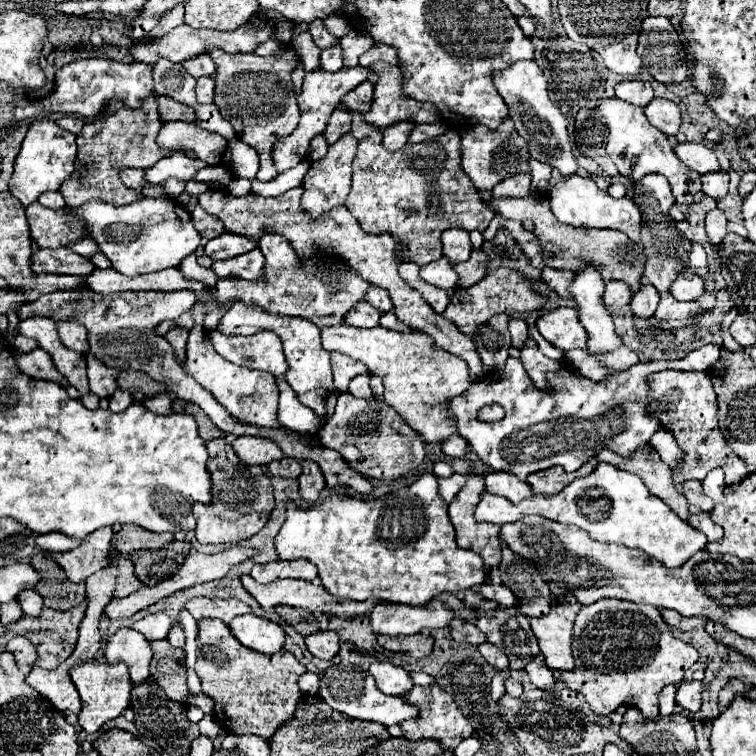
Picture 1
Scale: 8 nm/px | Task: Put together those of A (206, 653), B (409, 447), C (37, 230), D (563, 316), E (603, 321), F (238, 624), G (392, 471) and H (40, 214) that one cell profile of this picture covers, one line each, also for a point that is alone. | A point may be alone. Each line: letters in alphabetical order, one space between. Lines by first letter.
A
B G
C H
D
E
F

